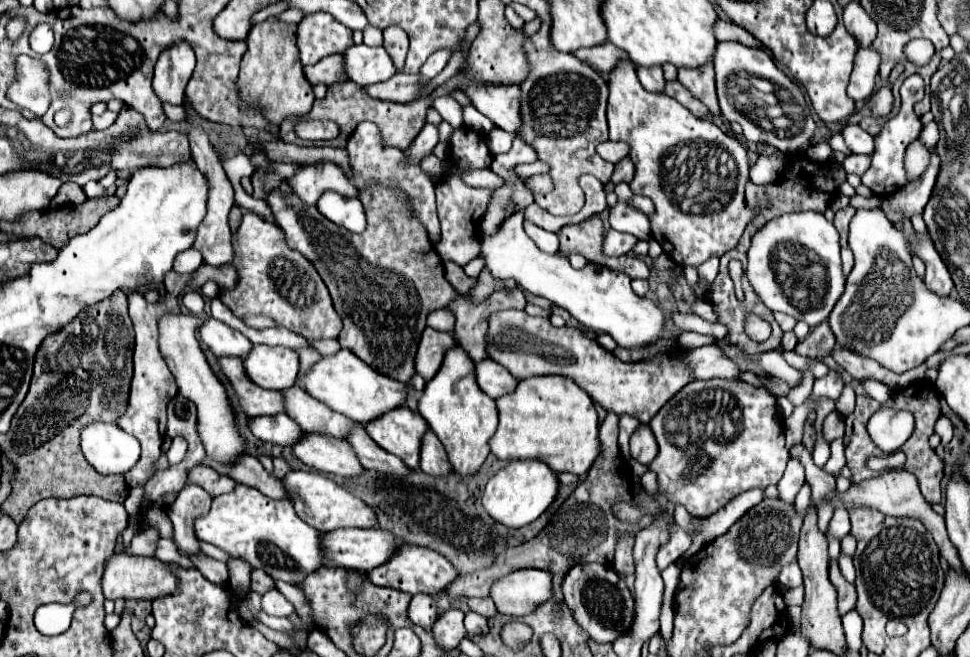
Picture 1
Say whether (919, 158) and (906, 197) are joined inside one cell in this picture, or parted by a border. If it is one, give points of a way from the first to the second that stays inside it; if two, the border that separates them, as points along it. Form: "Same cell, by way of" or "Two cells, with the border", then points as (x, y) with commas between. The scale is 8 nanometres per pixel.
Two cells, with the border (908, 181), (913, 181), (921, 177), (921, 174), (923, 174), (923, 172), (929, 167), (930, 155)

